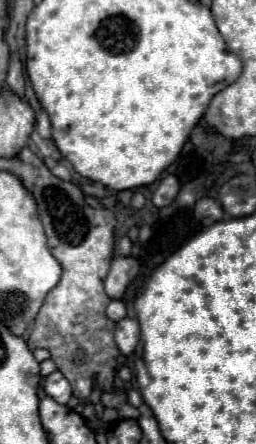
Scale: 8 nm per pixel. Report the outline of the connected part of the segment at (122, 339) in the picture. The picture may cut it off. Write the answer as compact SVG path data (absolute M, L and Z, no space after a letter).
M124 318L116 322L116 332L114 332L116 344L122 354L132 354L140 338L140 328L138 321L133 318Z

